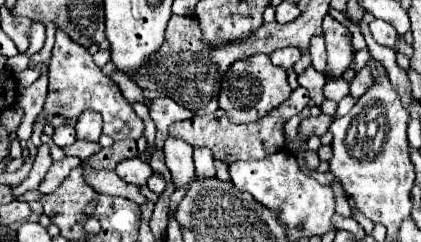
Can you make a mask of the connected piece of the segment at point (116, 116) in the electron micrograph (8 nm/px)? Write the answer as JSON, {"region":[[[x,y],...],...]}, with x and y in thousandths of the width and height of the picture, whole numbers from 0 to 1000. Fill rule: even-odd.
{"region":[[[135,128],[126,236],[116,260],[116,393],[78,525],[74,587],[90,612],[107,512],[107,475],[150,475],[159,492],[183,492],[197,459],[230,459],[245,475],[245,550],[259,558],[268,583],[283,574],[330,574],[340,558],[340,500],[321,475],[316,442],[287,393],[283,360],[264,318],[245,310],[240,285],[221,260],[211,211],[188,178],[173,178],[150,128]],[[306,533],[306,541],[292,541]]]}

